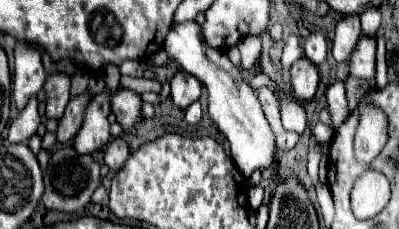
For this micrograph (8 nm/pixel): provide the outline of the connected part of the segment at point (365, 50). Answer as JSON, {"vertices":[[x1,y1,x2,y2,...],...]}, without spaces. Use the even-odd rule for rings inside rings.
{"vertices":[[360,37,356,51,350,59,350,75,366,81,374,81,376,67,376,41,374,37]]}

